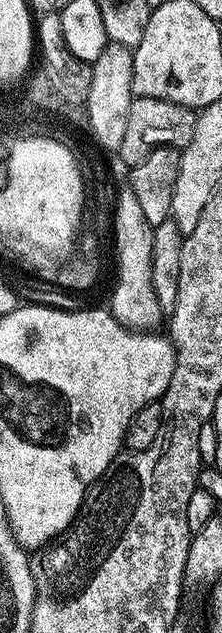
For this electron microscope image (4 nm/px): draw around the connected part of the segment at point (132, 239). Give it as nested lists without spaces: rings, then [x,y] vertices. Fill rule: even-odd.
[[[133,202],[115,203],[112,208],[114,246],[118,249],[118,283],[110,294],[108,309],[121,326],[133,332],[154,332],[164,322],[161,302],[154,291],[152,244],[154,227],[144,220],[144,212]]]

